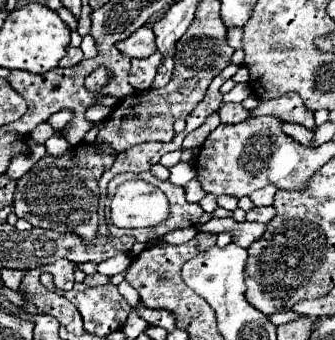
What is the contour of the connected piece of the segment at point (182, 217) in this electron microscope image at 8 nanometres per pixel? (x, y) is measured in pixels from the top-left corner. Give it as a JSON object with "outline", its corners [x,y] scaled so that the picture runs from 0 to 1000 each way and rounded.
{"outline":[[[367,509],[367,515],[349,515],[337,532],[331,532],[331,556],[361,538],[367,526],[427,526],[439,538],[457,538],[457,544],[475,544],[481,559],[493,568],[507,600],[507,632],[499,650],[463,662],[463,668],[439,668],[439,674],[355,674],[343,668],[337,656],[325,656],[325,685],[331,697],[361,697],[361,691],[397,691],[409,709],[421,715],[439,715],[451,703],[481,703],[487,691],[522,679],[522,674],[546,674],[546,668],[564,668],[564,662],[582,662],[594,650],[594,638],[606,632],[606,615],[594,597],[564,597],[552,585],[552,556],[546,550],[528,550],[528,544],[510,544],[504,532],[475,532],[469,521],[457,521],[451,509],[421,509],[421,515],[397,515],[397,509]]]}

